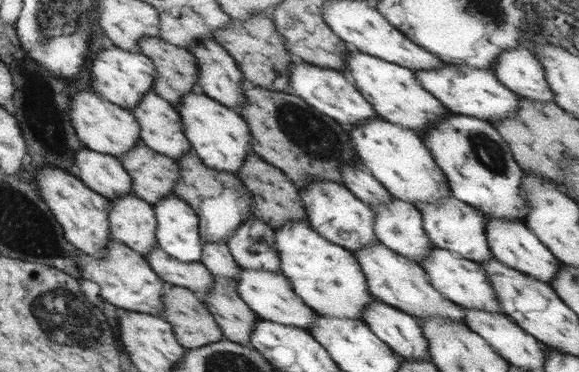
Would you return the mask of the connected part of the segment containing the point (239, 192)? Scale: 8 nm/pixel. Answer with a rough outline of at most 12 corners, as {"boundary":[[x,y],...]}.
{"boundary":[[194,152],[173,193],[199,217],[203,243],[228,244],[253,215],[236,174]]}

